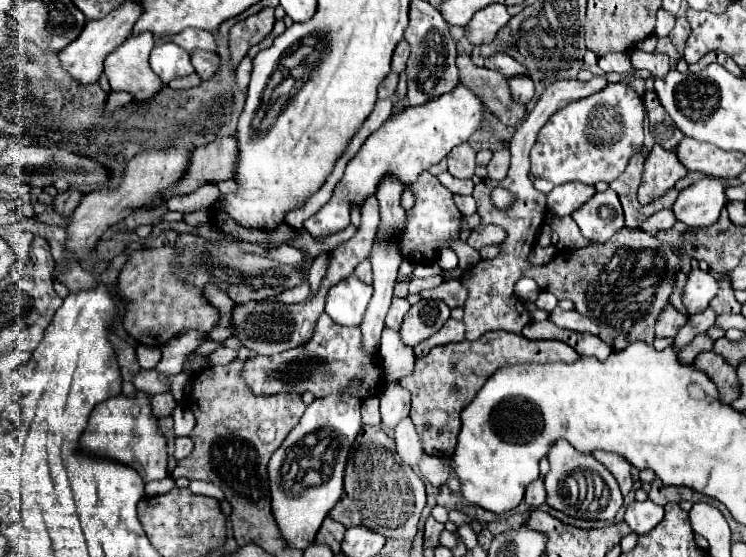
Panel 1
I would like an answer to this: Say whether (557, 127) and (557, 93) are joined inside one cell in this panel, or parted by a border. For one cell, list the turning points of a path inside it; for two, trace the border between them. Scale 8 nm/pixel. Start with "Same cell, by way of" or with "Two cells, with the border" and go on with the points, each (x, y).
Two cells, with the border (539, 134), (545, 123), (548, 123), (549, 119), (554, 114), (557, 114), (557, 111), (566, 107), (569, 103), (577, 101)

